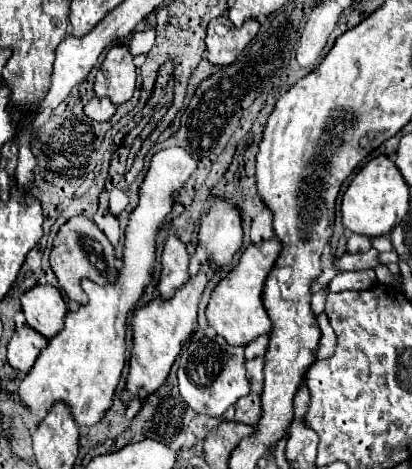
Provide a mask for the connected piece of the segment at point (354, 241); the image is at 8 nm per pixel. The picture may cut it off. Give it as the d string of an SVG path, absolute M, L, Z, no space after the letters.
M352 234L352 236L348 238L348 246L346 246L346 248L348 248L350 254L358 254L358 252L366 252L366 250L370 250L372 244L370 244L370 238Z

